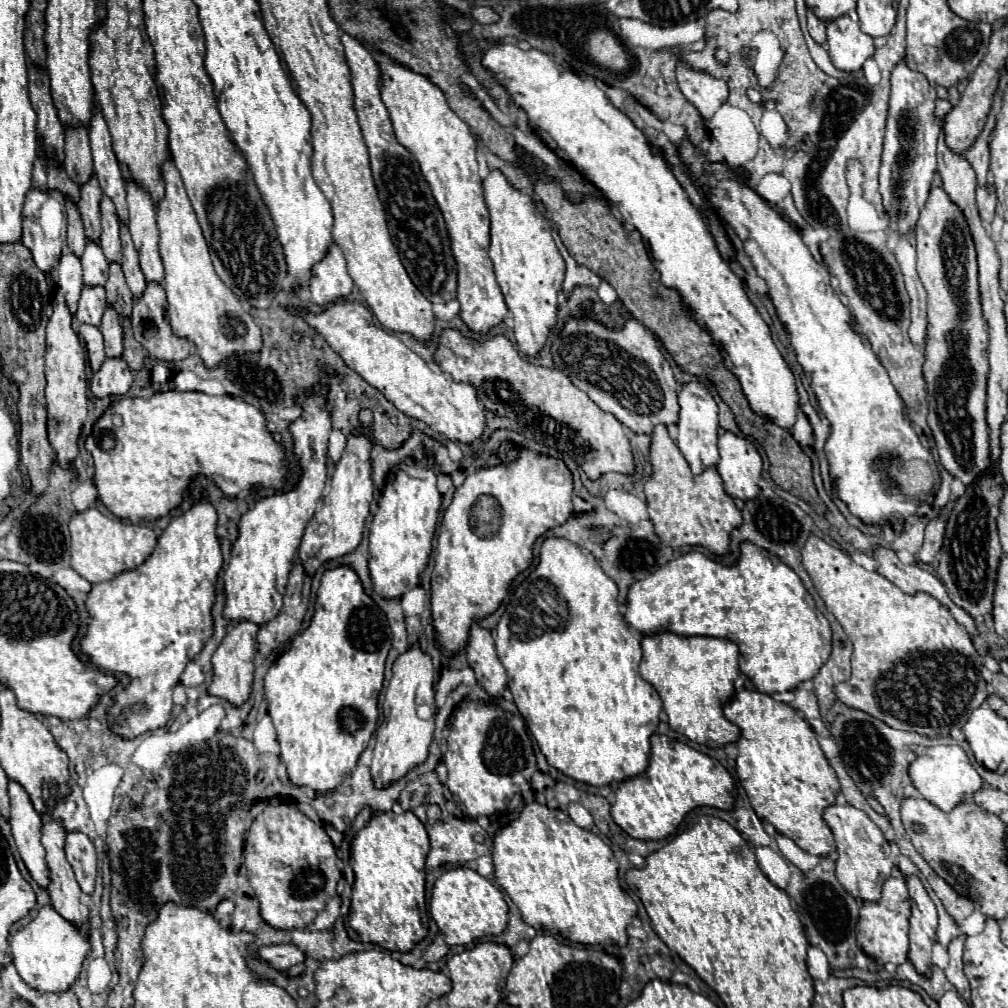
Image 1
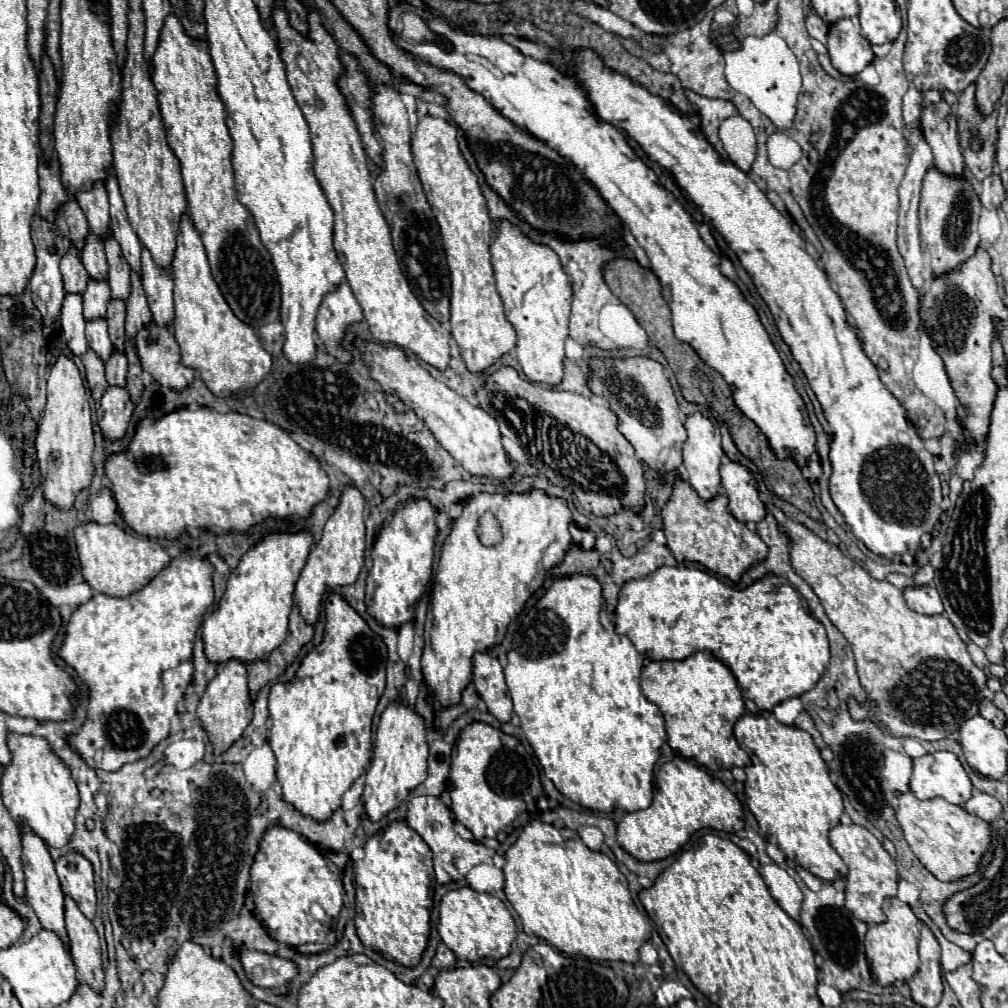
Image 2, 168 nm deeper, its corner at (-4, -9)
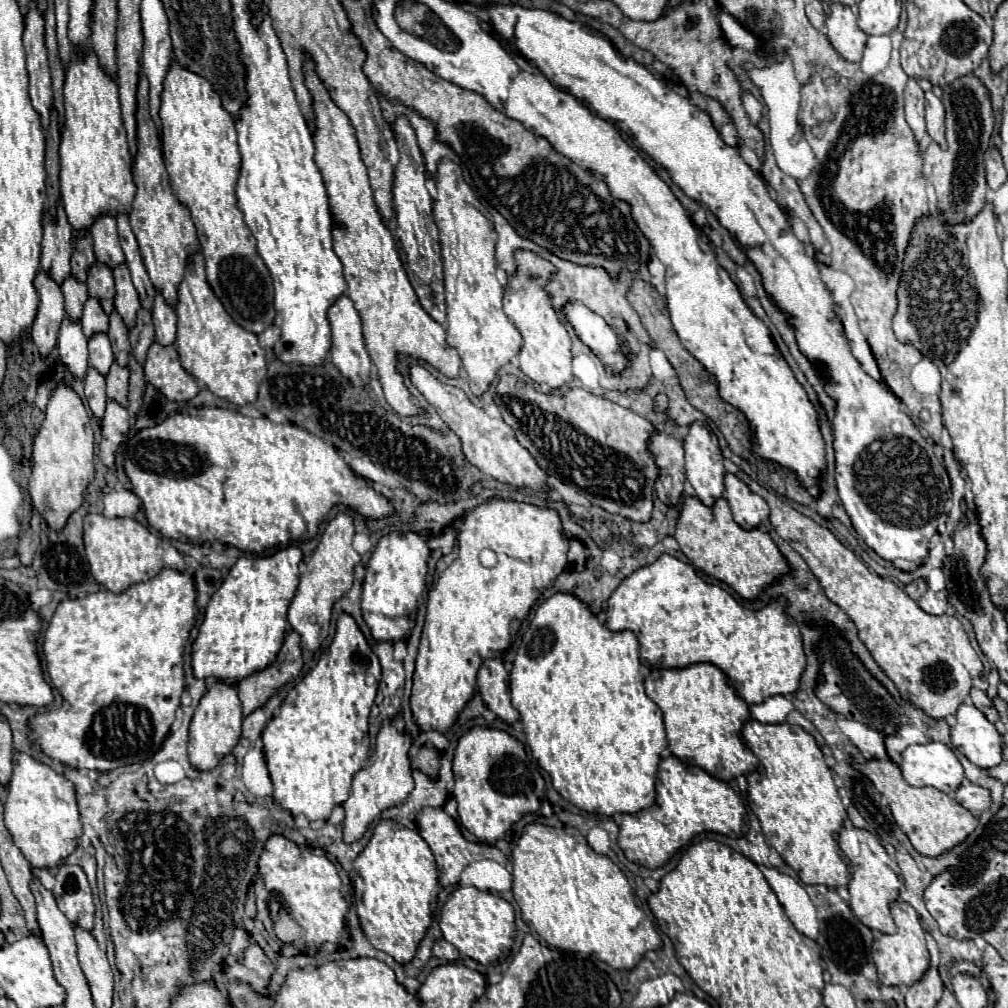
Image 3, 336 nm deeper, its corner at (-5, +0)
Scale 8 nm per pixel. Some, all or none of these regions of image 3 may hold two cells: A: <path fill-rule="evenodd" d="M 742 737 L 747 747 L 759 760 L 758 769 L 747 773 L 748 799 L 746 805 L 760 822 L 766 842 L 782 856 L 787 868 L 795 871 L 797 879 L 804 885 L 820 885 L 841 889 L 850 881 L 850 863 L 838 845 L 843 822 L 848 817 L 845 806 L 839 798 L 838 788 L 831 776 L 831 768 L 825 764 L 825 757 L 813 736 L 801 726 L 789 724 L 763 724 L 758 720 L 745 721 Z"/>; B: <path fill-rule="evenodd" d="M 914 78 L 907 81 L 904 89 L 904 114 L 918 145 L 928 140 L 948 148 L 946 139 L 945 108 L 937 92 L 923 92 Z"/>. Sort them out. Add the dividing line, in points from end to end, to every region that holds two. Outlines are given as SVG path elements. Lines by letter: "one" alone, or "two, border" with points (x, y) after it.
A: one
B: two, border (924, 93), (924, 119), (927, 140)

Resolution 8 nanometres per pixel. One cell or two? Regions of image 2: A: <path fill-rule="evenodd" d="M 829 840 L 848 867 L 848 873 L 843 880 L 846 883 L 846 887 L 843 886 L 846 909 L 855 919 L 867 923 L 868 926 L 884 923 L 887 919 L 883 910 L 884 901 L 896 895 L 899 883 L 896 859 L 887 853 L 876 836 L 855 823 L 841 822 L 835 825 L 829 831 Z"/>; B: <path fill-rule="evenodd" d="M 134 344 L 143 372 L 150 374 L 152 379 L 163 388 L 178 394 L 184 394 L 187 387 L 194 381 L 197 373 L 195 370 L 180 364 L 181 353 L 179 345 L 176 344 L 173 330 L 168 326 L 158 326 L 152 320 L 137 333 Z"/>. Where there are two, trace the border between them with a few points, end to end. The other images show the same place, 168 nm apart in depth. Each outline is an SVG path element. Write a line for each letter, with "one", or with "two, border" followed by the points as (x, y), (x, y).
A: one
B: one

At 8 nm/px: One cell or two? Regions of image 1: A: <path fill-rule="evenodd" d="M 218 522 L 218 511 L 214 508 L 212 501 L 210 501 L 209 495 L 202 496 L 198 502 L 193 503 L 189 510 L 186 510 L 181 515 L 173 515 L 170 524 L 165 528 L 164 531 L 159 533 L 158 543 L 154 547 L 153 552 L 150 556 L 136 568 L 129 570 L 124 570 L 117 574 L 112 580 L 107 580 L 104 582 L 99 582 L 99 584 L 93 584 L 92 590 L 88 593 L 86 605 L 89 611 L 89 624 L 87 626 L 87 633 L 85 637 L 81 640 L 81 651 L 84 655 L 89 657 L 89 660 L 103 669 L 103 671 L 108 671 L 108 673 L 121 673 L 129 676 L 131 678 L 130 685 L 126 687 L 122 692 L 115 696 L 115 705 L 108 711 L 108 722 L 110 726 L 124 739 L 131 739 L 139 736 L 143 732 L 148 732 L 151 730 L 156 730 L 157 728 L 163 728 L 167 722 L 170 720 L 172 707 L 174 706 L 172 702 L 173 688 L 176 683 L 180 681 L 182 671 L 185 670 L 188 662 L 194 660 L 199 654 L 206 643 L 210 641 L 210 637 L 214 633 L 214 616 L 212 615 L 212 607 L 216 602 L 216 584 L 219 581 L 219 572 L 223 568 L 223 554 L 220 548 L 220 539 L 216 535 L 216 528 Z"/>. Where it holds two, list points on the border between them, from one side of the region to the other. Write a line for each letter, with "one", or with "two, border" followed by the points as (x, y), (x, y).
A: one

